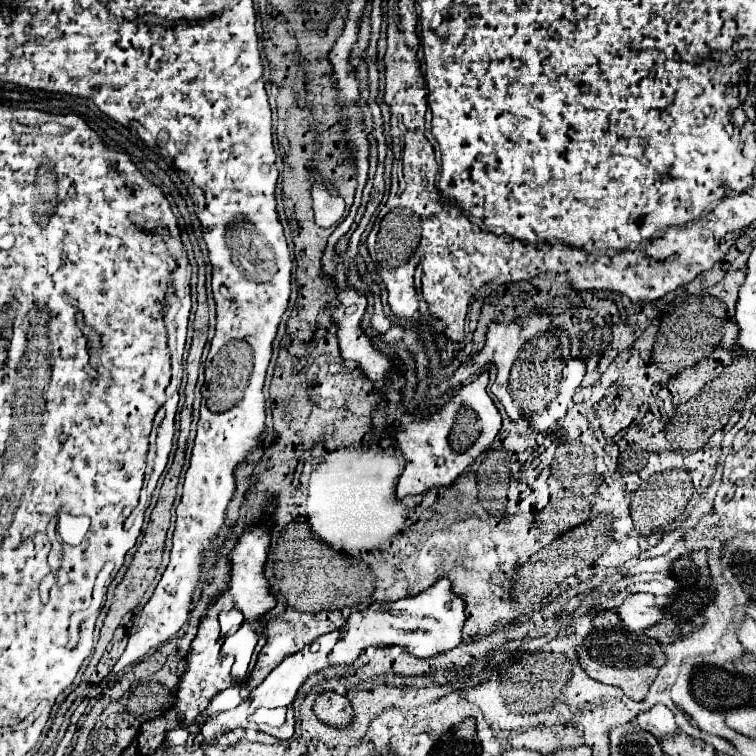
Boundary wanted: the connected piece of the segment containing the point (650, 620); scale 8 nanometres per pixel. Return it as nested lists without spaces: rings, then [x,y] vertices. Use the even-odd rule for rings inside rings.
[[[630,594],[620,606],[618,616],[632,632],[644,632],[664,620],[664,610],[654,594]]]

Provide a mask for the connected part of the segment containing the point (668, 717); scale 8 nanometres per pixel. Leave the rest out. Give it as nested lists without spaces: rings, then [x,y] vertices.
[[[656,704],[654,708],[650,708],[648,712],[638,714],[638,724],[640,728],[648,730],[652,736],[662,738],[662,736],[674,736],[674,732],[678,730],[676,722],[674,722],[674,714],[672,710],[668,710],[662,704]]]

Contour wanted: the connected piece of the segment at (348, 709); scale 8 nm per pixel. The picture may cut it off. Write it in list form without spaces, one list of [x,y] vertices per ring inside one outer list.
[[[324,692],[314,702],[314,714],[324,724],[332,724],[334,728],[346,728],[352,722],[354,710],[348,698],[336,692]]]

